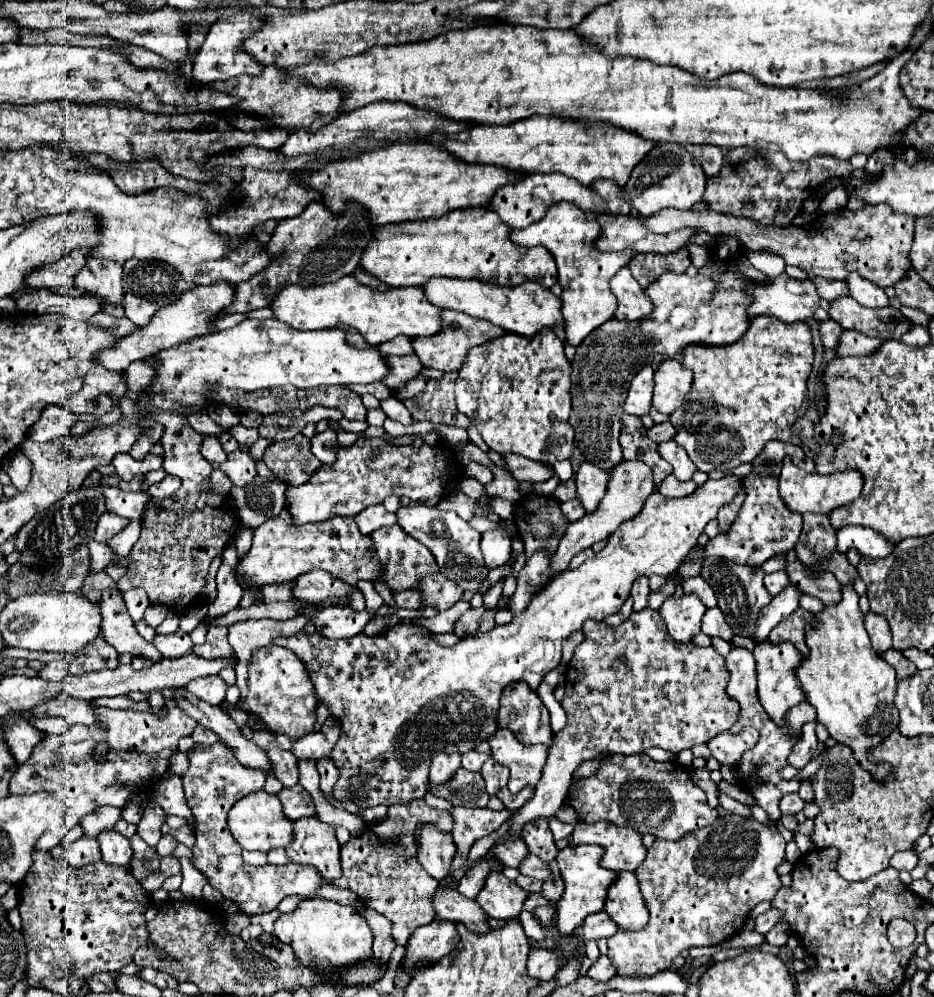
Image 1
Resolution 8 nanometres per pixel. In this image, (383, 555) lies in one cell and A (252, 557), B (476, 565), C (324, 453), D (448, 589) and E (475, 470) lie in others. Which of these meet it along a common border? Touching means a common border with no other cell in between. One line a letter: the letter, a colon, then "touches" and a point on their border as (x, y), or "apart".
A: touches (375, 556)
B: touches (420, 543)
C: apart
D: touches (425, 576)
E: apart

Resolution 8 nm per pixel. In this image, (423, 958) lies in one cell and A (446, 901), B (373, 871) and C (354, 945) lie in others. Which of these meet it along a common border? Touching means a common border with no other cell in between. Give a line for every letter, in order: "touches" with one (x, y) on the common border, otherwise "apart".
A: touches (446, 919)
B: touches (417, 928)
C: apart

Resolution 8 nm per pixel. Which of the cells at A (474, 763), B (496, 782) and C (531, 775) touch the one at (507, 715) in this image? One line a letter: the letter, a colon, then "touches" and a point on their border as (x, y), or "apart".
A: apart
B: apart
C: touches (519, 740)

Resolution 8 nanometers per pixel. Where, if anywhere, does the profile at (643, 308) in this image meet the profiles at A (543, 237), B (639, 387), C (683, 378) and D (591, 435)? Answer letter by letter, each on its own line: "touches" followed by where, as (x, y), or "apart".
A: touches (612, 291)
B: apart
C: apart
D: touches (643, 316)

